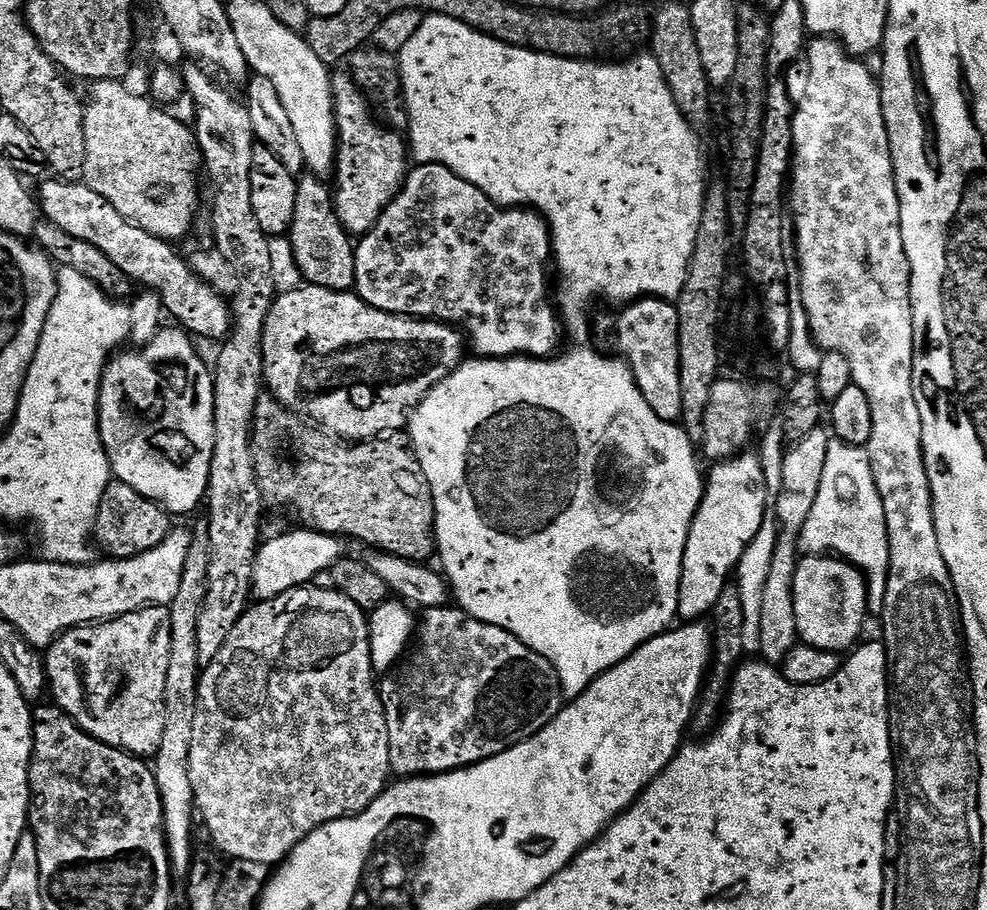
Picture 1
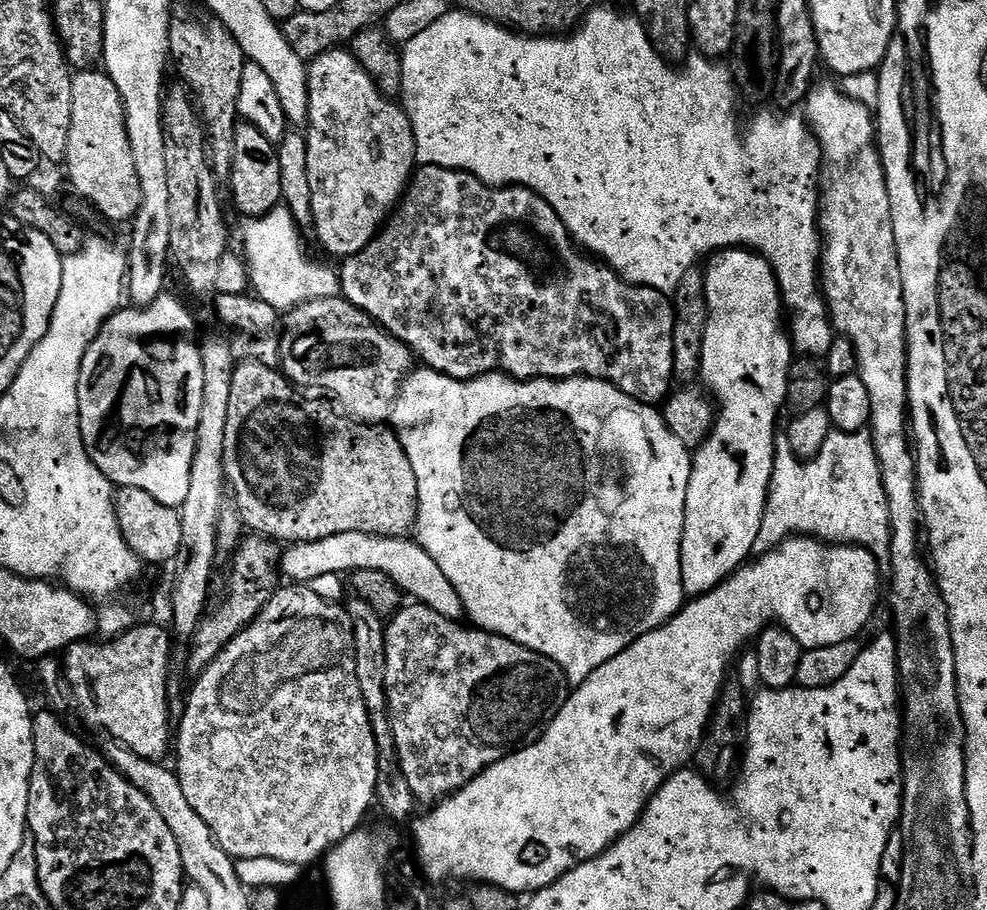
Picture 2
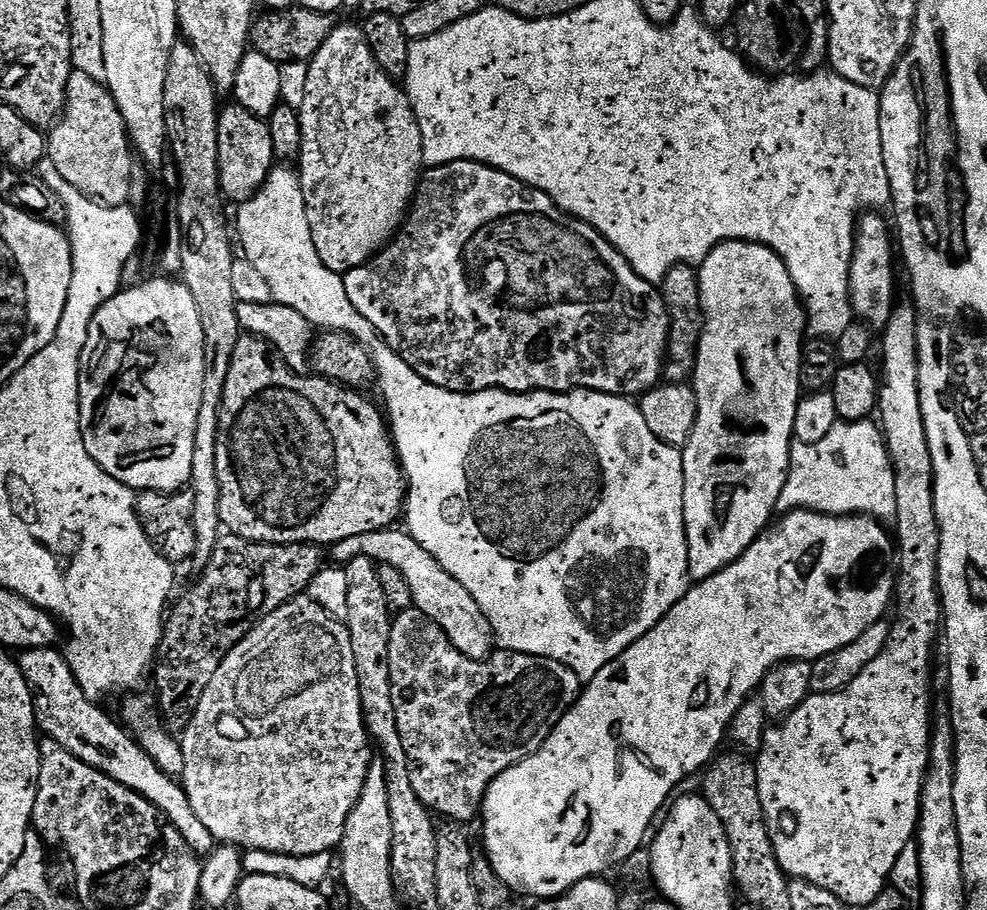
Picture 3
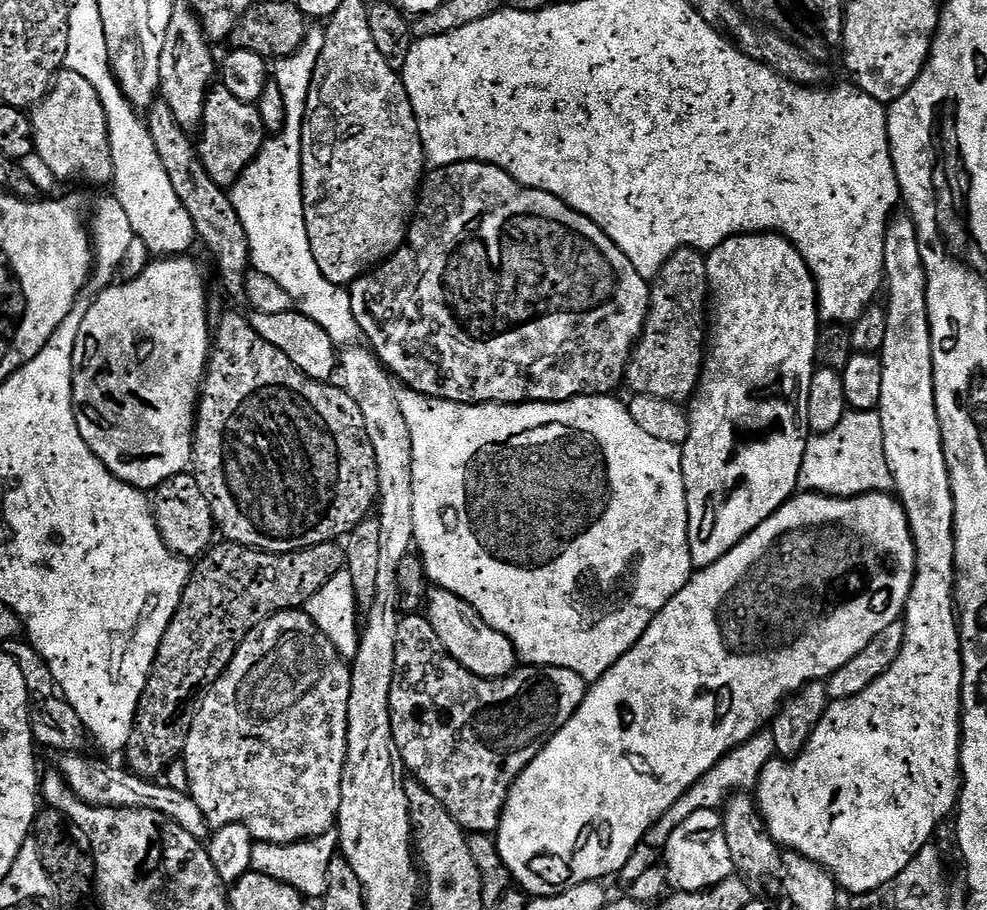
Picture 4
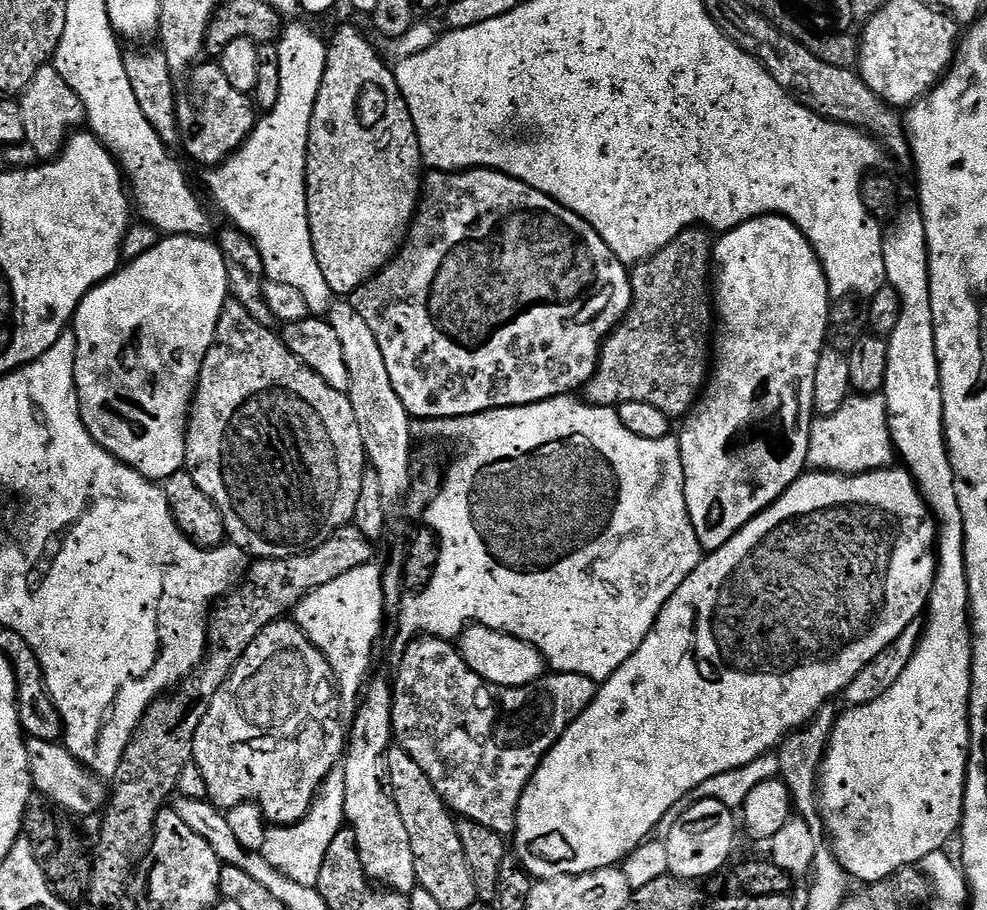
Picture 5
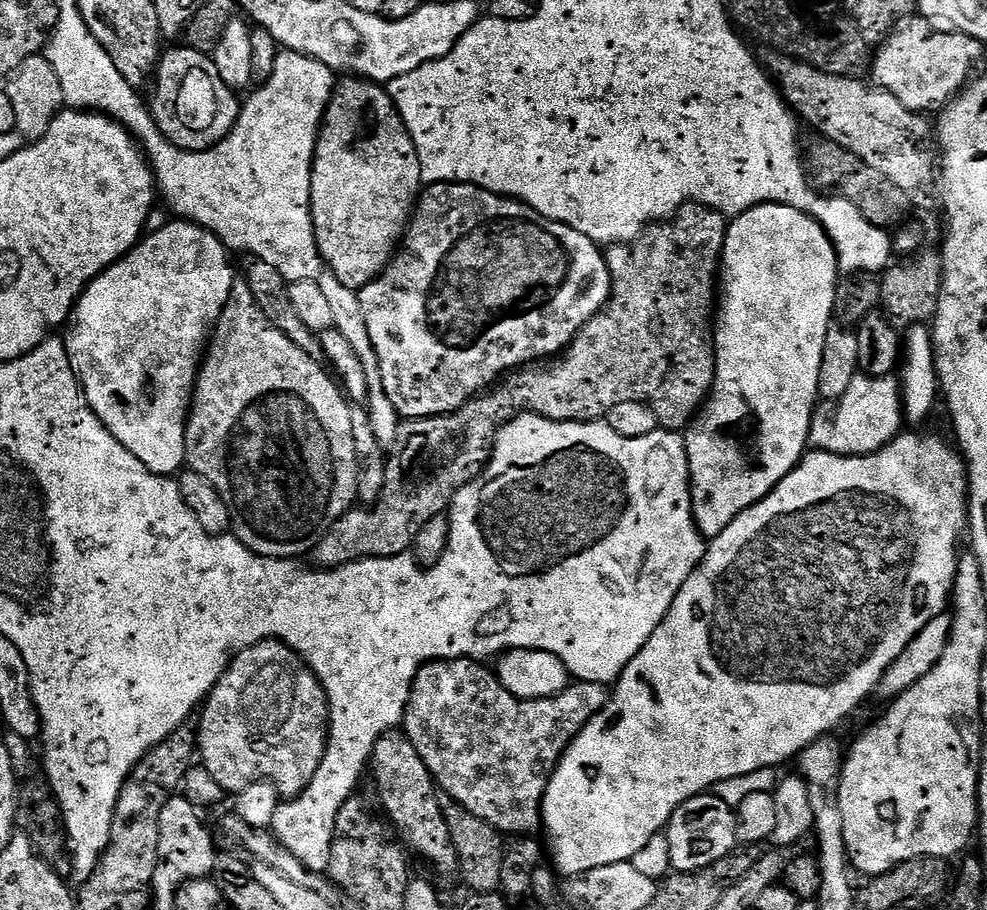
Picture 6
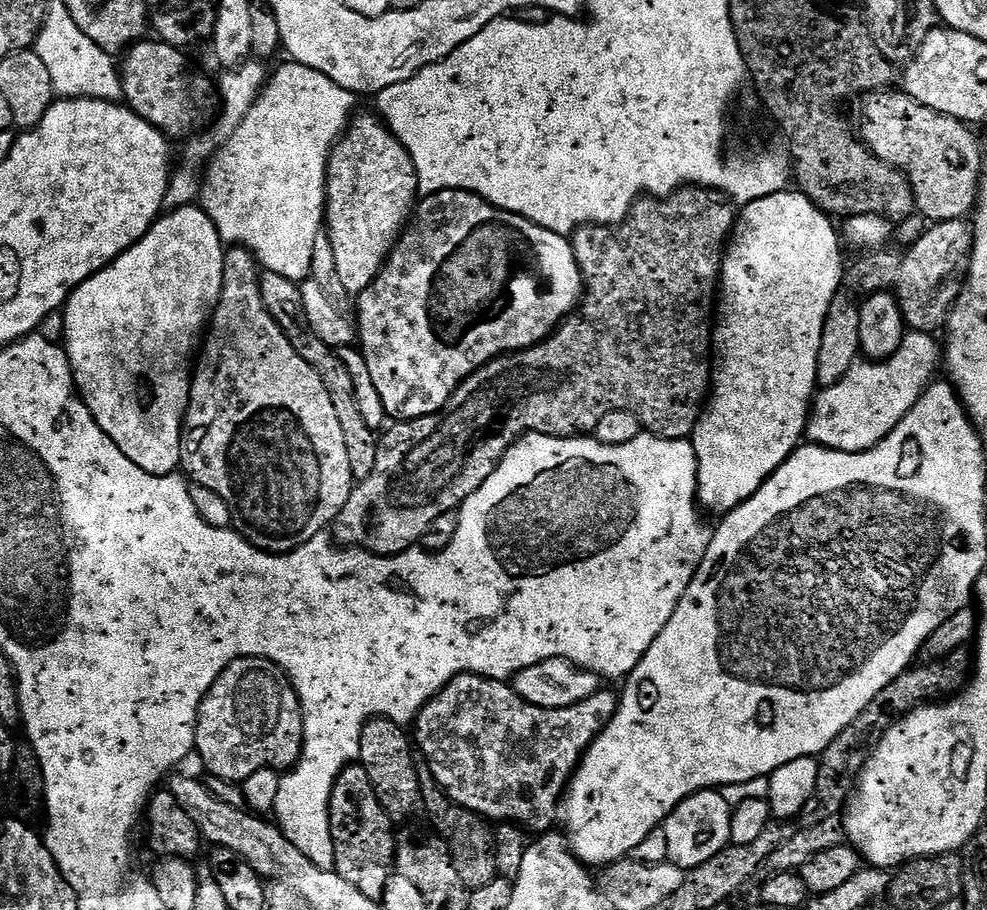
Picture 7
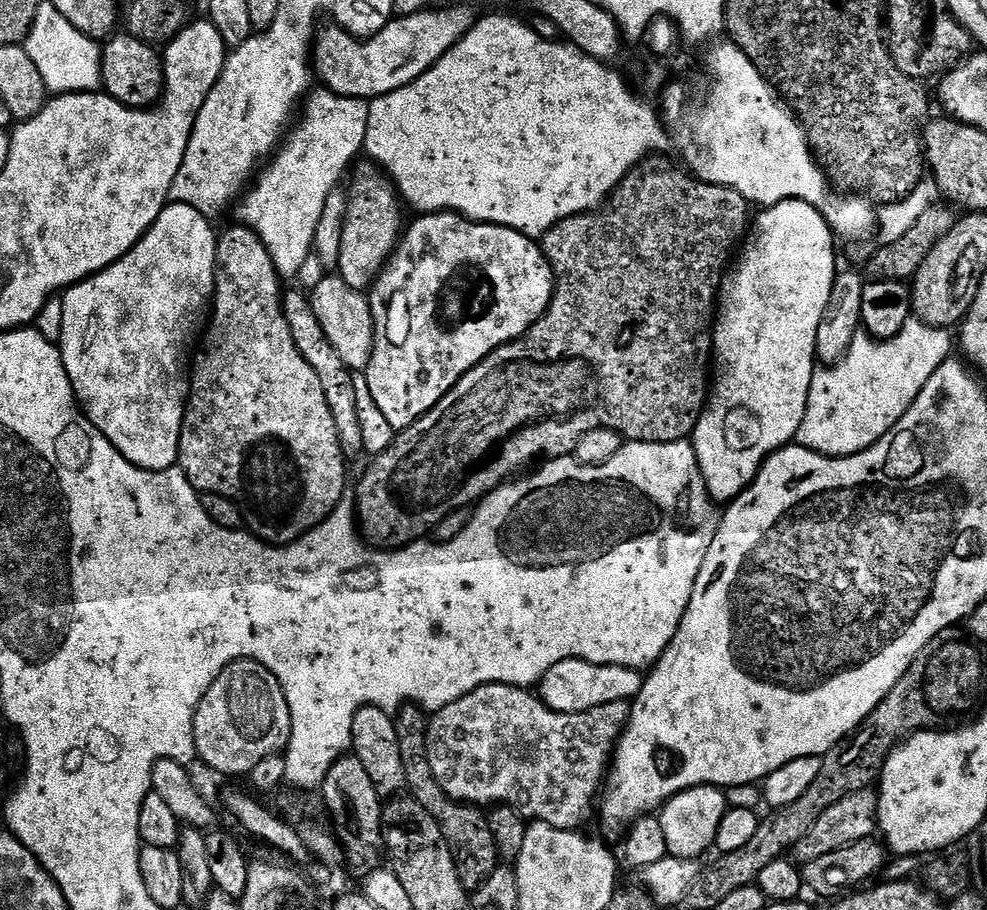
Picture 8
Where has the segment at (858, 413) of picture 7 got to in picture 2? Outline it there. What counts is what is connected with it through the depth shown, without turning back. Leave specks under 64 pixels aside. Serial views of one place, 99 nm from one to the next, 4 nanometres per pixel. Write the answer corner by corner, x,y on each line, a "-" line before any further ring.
837,430
826,438
820,452
811,457
809,464
803,464
798,453
792,448
787,435
776,438
776,461
774,474
768,491
768,501
762,520
762,530
756,539
755,551
763,554
777,548
784,541
797,536
806,536
823,540
830,544
846,544
857,548
866,548
876,555
881,565
892,562
892,523
888,509
888,495
884,489
880,462
876,457
876,448
867,431
846,433

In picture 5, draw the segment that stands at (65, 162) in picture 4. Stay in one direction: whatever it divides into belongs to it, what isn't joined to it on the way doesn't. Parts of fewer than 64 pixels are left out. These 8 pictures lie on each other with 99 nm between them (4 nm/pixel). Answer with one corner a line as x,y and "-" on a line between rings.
54,66
40,68
38,74
34,74
34,78
25,86
19,101
26,126
26,143
34,146
37,157
44,162
55,160
68,143
69,136
86,120
78,94
70,90
66,78
62,78

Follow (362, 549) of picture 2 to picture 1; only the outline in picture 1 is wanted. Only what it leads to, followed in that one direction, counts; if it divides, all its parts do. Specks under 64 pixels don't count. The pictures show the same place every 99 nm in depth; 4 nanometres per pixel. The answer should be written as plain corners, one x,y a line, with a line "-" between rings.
300,530
284,532
273,540
265,539
256,549
256,561
252,564
253,601
273,600
295,588
311,585
318,574
329,571
345,555
341,537
326,532

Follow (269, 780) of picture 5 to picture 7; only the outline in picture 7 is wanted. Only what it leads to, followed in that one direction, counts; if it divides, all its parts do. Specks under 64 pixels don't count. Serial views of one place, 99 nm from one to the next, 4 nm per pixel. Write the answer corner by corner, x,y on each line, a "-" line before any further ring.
244,656
235,660
214,682
200,704
196,746
211,775
243,782
254,770
287,770
300,759
304,719
300,699
283,672
268,660

